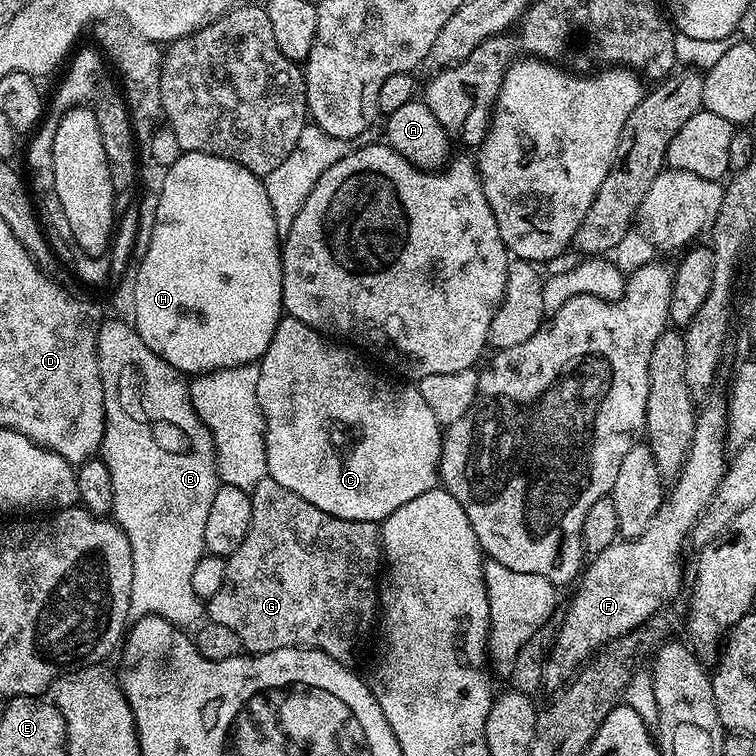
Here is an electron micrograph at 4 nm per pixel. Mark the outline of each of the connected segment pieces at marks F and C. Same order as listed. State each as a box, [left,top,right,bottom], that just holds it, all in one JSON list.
[[544,403,728,686],[258,315,444,522]]

